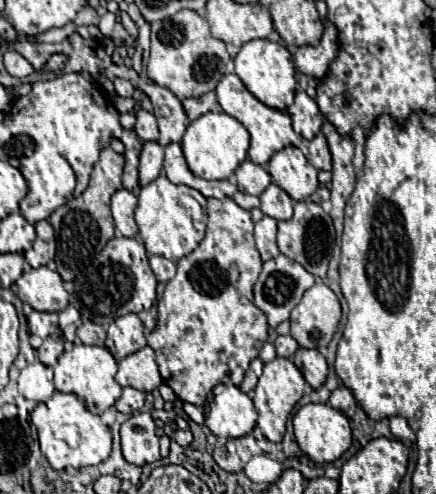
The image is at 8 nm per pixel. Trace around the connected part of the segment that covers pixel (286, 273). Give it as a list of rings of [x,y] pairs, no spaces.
[[[279,255],[275,259],[269,259],[263,263],[263,269],[261,269],[261,275],[253,287],[253,295],[255,295],[255,305],[267,315],[267,321],[269,321],[269,327],[277,327],[279,323],[287,321],[289,319],[289,313],[291,309],[301,301],[303,293],[315,283],[315,277],[311,273],[307,273],[297,261],[285,257],[285,255]]]

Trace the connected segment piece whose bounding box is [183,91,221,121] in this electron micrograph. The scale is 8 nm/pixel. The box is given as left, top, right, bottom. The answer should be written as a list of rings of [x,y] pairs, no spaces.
[[[211,91],[211,93],[205,93],[205,95],[197,97],[197,99],[183,99],[183,109],[185,109],[189,121],[195,121],[197,117],[201,117],[201,115],[205,115],[209,111],[219,111],[221,107],[219,107],[219,103],[215,99],[215,93]]]

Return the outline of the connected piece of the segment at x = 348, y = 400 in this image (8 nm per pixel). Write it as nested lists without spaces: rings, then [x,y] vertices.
[[[341,385],[341,387],[331,391],[329,405],[333,405],[339,411],[343,411],[347,417],[353,417],[355,409],[357,409],[357,401],[353,397],[353,391],[349,387],[345,387],[345,385]]]

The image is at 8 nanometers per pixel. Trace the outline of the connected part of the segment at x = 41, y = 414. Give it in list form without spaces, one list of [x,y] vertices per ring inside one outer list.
[[[55,391],[51,399],[45,403],[37,403],[37,407],[31,413],[31,422],[35,423],[39,433],[41,451],[51,463],[53,469],[61,471],[65,467],[87,467],[97,465],[105,461],[111,453],[111,431],[109,427],[99,419],[99,415],[93,415],[83,399],[79,399],[73,393],[61,393]]]

